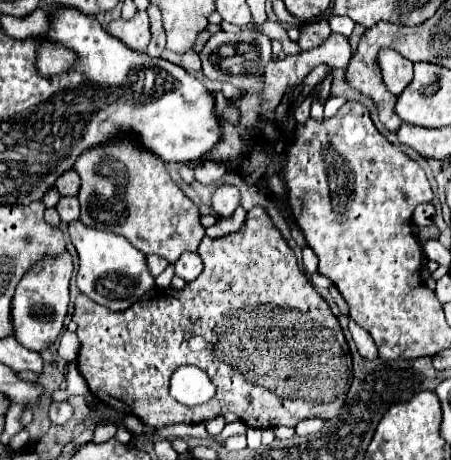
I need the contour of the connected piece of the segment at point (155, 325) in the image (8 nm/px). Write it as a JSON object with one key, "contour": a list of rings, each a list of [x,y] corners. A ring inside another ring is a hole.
{"contour":[[[255,206],[247,214],[245,226],[223,238],[203,238],[197,254],[203,258],[205,270],[193,282],[187,282],[183,290],[175,288],[151,288],[147,296],[141,296],[131,308],[125,312],[111,312],[95,304],[85,294],[79,294],[75,300],[73,322],[79,326],[77,336],[81,342],[81,350],[77,356],[77,368],[89,384],[91,394],[103,404],[115,408],[121,414],[131,414],[141,418],[143,424],[153,428],[165,428],[173,424],[199,424],[215,416],[223,416],[227,412],[235,412],[247,426],[251,428],[275,428],[275,426],[295,426],[307,418],[323,418],[329,420],[339,414],[347,388],[351,386],[351,352],[345,342],[339,320],[333,316],[329,304],[321,298],[321,294],[307,280],[303,270],[297,264],[297,258],[283,238],[283,234],[275,228],[265,208]],[[291,312],[299,312],[303,320],[311,320],[311,328],[315,328],[315,336],[323,336],[323,344],[319,344],[319,352],[311,352],[311,356],[319,356],[319,360],[311,360],[311,364],[319,364],[319,368],[311,368],[311,372],[327,372],[327,376],[319,376],[319,380],[327,380],[331,384],[331,400],[307,400],[307,396],[279,396],[275,388],[267,388],[267,384],[259,384],[259,380],[247,380],[243,372],[229,362],[225,362],[219,352],[215,352],[215,344],[219,340],[231,340],[231,348],[241,350],[245,354],[245,364],[259,364],[259,360],[291,360],[295,352],[291,352],[291,336],[299,336],[299,328],[295,328],[295,320],[291,320]],[[193,364],[205,370],[211,382],[217,386],[217,394],[195,408],[183,406],[169,396],[169,376],[177,366]]]}

